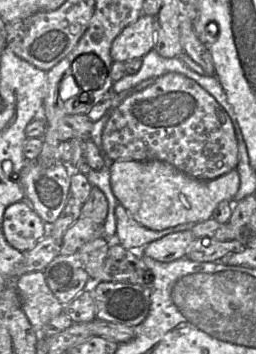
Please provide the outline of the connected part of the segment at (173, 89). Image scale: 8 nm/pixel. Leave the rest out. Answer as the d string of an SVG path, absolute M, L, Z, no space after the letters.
M173 72L121 102L103 129L102 147L112 161L162 160L199 180L218 178L238 164L238 141L225 109L196 81Z

